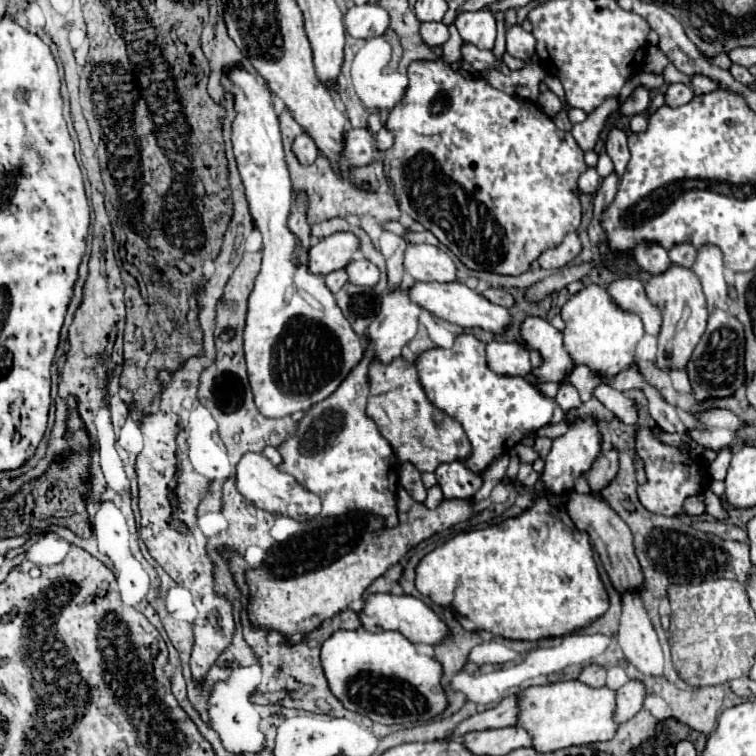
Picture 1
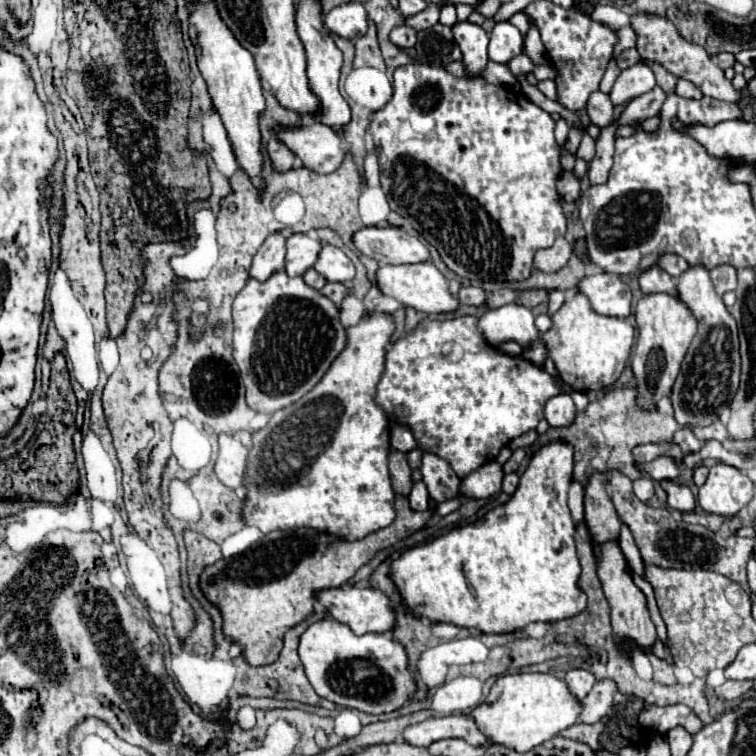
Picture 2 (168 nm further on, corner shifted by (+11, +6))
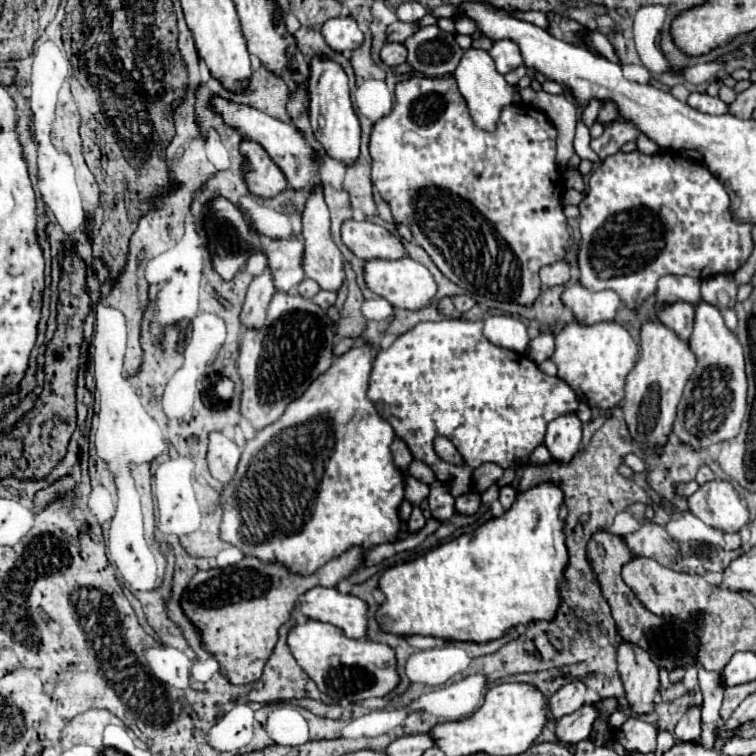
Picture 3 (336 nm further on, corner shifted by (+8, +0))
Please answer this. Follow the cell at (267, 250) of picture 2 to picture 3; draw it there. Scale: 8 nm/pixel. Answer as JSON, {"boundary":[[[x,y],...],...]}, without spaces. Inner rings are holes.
{"boundary":[[[265,267],[265,271],[259,277],[255,277],[247,289],[245,305],[241,311],[241,325],[243,327],[259,329],[259,325],[263,325],[273,293],[275,293],[273,275],[271,275],[269,267]]]}

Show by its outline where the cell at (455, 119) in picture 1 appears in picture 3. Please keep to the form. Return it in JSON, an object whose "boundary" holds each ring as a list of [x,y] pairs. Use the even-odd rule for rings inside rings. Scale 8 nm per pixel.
{"boundary":[[[409,77],[397,83],[395,87],[395,105],[389,115],[379,119],[373,125],[371,133],[371,143],[369,151],[373,157],[373,171],[371,171],[371,181],[373,181],[373,191],[375,195],[383,197],[391,205],[393,219],[397,223],[405,223],[413,231],[413,239],[417,245],[421,245],[427,255],[435,261],[439,271],[451,279],[455,285],[463,287],[465,291],[471,291],[475,295],[483,295],[489,299],[497,301],[515,301],[521,305],[531,305],[539,291],[541,291],[541,281],[539,281],[539,269],[545,265],[551,265],[559,259],[565,257],[565,245],[569,241],[569,231],[567,231],[567,219],[563,215],[563,207],[559,201],[559,195],[563,191],[563,177],[557,171],[555,165],[555,139],[557,139],[557,129],[553,123],[547,119],[547,115],[535,107],[523,105],[523,103],[513,103],[503,107],[499,121],[493,131],[483,131],[479,129],[467,109],[467,103],[463,95],[457,89],[457,83],[453,77]]]}

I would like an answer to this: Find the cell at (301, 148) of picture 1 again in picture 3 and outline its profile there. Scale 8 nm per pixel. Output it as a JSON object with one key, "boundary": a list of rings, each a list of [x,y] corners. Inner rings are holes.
{"boundary":[[[243,141],[243,155],[247,157],[247,187],[259,197],[275,197],[287,187],[283,171],[271,161],[267,151],[255,141]]]}

